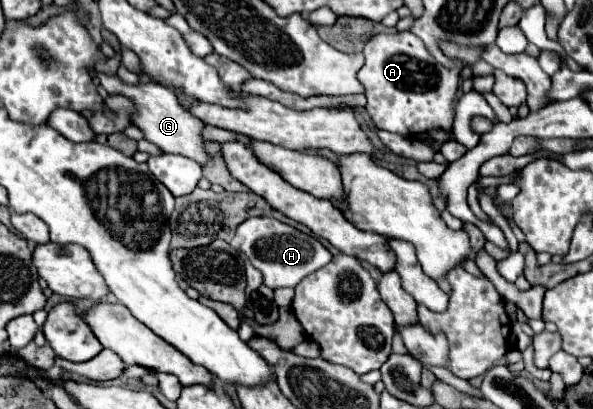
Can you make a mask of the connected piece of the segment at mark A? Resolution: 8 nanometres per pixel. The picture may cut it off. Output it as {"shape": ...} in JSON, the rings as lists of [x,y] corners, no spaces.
{"shape":[[[412,32],[376,34],[366,42],[364,56],[366,62],[358,72],[358,80],[366,88],[366,112],[378,130],[414,138],[436,126],[452,128],[460,68],[440,66]]]}

